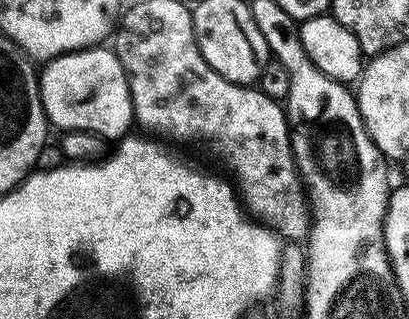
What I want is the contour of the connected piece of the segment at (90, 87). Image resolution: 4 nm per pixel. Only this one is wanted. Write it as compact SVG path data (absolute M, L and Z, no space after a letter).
M105 48L74 50L44 63L45 71L39 74L41 103L46 119L52 125L54 122L58 131L82 130L106 140L120 140L130 133L129 125L135 122L129 80L116 53L101 49Z

